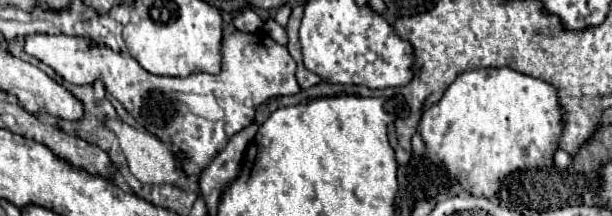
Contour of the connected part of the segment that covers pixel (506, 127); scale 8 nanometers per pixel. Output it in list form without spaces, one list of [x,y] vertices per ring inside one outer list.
[[[507,67],[467,71],[461,73],[449,85],[437,105],[423,113],[419,133],[427,147],[427,159],[447,169],[447,173],[453,177],[453,189],[457,189],[457,193],[469,191],[473,195],[493,197],[499,191],[499,183],[505,175],[517,169],[535,169],[551,165],[551,153],[559,147],[559,133],[563,129],[563,109],[557,103],[557,91],[549,83],[545,83],[545,87],[539,87],[539,91],[535,83],[541,81]]]

